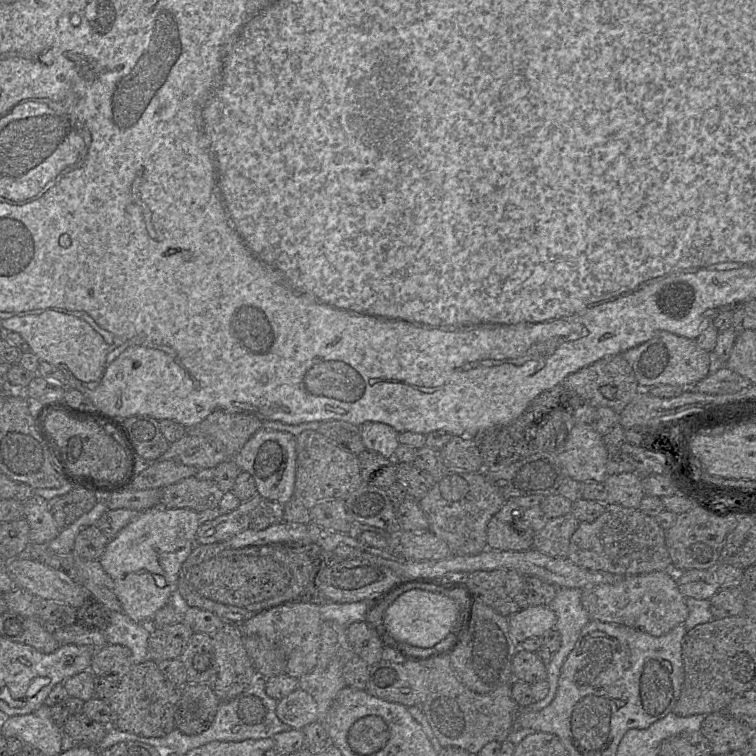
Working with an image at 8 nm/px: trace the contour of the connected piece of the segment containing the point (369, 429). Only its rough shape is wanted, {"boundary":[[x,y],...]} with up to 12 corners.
{"boundary":[[382,422],[359,425],[365,449],[393,459],[398,433]]}

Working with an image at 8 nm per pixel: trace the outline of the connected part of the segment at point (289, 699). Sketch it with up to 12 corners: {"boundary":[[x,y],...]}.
{"boundary":[[301,688],[278,701],[283,723],[303,729],[318,720],[314,698]]}

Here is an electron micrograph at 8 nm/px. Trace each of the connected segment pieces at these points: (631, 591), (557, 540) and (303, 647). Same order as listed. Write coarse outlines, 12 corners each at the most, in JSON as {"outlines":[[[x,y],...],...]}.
{"outlines":[[[673,571],[581,593],[590,620],[661,636],[689,614]],[[570,512],[549,518],[532,548],[567,558],[579,521]],[[288,601],[243,622],[244,635],[274,643],[286,674],[316,666],[320,606]]]}

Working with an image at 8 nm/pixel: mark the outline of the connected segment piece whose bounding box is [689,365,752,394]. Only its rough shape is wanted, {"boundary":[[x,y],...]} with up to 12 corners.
{"boundary":[[723,365],[689,388],[709,394],[739,391],[750,379]]}

